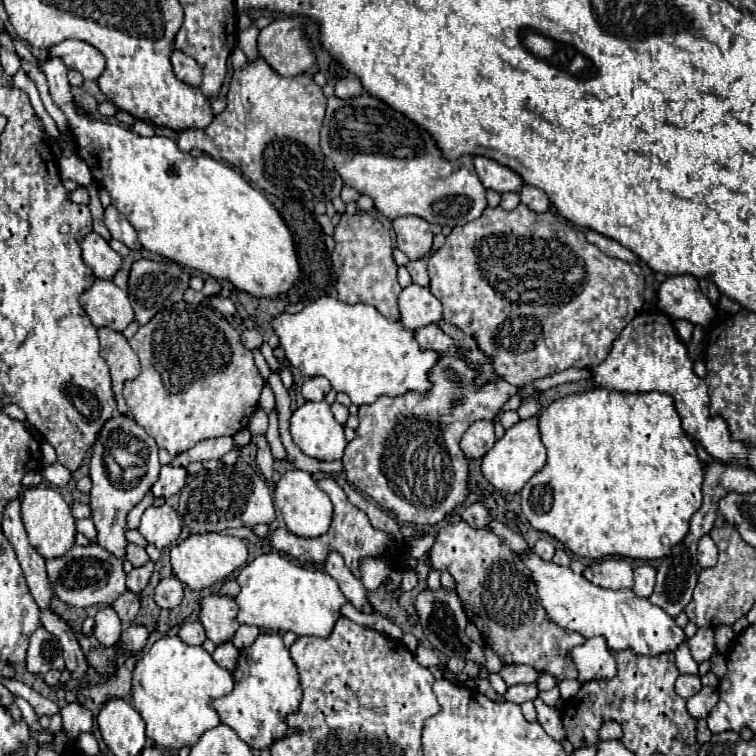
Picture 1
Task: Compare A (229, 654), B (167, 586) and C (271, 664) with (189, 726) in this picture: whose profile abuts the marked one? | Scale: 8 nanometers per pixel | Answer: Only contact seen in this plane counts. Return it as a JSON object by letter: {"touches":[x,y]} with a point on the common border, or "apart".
{"A":{"touches":[220,665]},"B":"apart","C":{"touches":[220,697]}}

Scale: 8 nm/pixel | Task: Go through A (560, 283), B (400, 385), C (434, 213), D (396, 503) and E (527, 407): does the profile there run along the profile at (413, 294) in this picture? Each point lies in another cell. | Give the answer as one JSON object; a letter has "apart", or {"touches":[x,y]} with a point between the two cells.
{"A":{"touches":[437,299]},"B":{"touches":[405,326]},"C":"apart","D":{"touches":[425,326]},"E":"apart"}

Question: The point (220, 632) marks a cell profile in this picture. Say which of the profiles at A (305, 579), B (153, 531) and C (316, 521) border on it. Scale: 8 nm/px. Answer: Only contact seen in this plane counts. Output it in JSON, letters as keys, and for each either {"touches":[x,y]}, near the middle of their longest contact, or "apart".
{"A":{"touches":[237,612]},"B":"apart","C":"apart"}

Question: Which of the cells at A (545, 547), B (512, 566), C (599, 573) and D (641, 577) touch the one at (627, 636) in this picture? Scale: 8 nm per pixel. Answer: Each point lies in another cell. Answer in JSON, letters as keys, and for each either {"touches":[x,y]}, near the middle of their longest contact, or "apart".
{"A":{"touches":[539,556]},"B":{"touches":[539,596]},"C":{"touches":[603,587]},"D":{"touches":[638,595]}}

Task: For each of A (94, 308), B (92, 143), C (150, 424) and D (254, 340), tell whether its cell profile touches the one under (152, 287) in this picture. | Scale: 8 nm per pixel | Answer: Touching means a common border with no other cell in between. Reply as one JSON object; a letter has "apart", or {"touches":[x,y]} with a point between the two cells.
{"A":{"touches":[130,303]},"B":{"touches":[170,262]},"C":{"touches":[160,311]},"D":"apart"}

